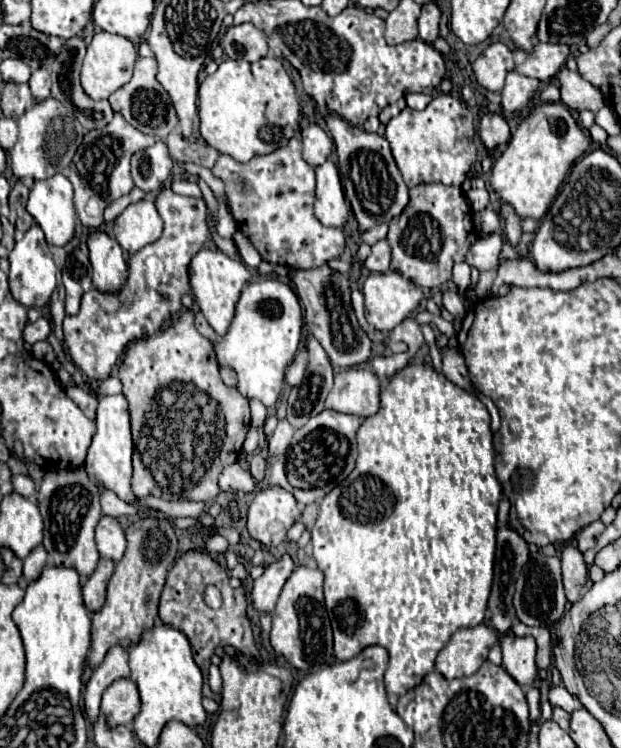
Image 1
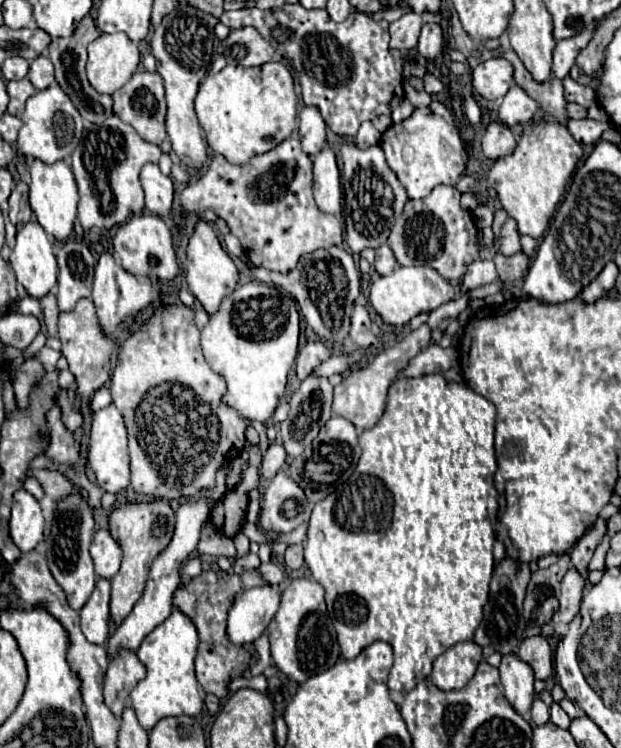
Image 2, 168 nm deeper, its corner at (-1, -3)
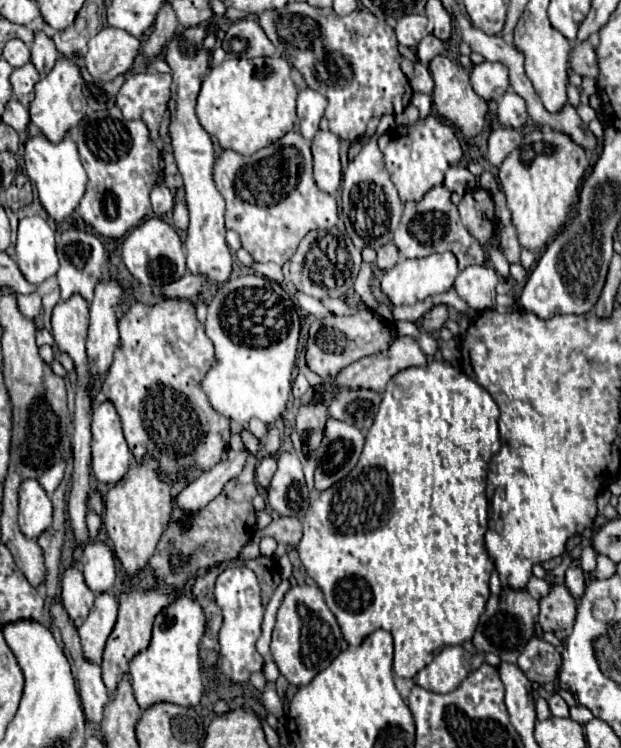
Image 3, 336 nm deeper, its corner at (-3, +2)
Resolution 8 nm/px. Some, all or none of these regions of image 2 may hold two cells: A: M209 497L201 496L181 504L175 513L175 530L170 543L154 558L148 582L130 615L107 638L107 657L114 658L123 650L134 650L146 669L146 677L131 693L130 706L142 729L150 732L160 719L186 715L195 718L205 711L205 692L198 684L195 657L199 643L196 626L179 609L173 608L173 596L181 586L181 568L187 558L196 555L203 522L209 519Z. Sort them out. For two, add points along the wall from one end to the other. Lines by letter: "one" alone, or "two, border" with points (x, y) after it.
A: two, border (173, 608), (168, 616), (141, 641), (135, 652)

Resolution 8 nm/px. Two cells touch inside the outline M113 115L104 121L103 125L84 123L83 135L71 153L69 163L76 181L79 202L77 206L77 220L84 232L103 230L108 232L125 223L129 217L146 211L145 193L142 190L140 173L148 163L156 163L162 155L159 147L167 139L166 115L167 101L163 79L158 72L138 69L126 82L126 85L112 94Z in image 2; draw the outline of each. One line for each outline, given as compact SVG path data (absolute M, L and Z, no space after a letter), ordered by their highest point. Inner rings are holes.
M138 69L132 75L130 81L126 82L126 85L112 94L112 99L113 114L118 115L127 125L132 125L135 132L138 132L143 140L160 146L167 139L167 101L160 73Z
M116 114L106 119L103 125L84 123L83 135L69 159L79 196L77 220L84 232L108 232L110 227L112 231L129 217L146 211L139 176L144 166L156 163L162 153L161 147L143 140L132 125L127 125Z

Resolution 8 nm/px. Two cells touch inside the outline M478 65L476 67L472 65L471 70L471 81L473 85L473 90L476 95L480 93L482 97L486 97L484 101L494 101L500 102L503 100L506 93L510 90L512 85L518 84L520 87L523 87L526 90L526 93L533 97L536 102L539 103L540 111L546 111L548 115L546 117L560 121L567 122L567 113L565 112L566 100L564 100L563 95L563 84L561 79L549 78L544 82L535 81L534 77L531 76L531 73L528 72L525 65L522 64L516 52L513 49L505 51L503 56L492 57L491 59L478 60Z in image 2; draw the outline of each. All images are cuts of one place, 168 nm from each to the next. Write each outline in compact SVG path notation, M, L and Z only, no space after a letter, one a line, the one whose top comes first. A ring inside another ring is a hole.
M513 49L505 51L503 56L514 67L515 84L523 87L539 103L540 111L543 112L544 109L548 113L546 117L550 119L567 122L567 102L564 100L562 80L551 77L544 82L535 81Z
M504 56L492 57L491 59L486 59L486 61L478 60L477 63L478 65L476 65L476 67L472 65L470 73L474 93L476 93L476 95L480 93L482 97L486 97L484 100L486 102L500 102L503 100L504 96L506 96L510 87L515 85L514 67Z

